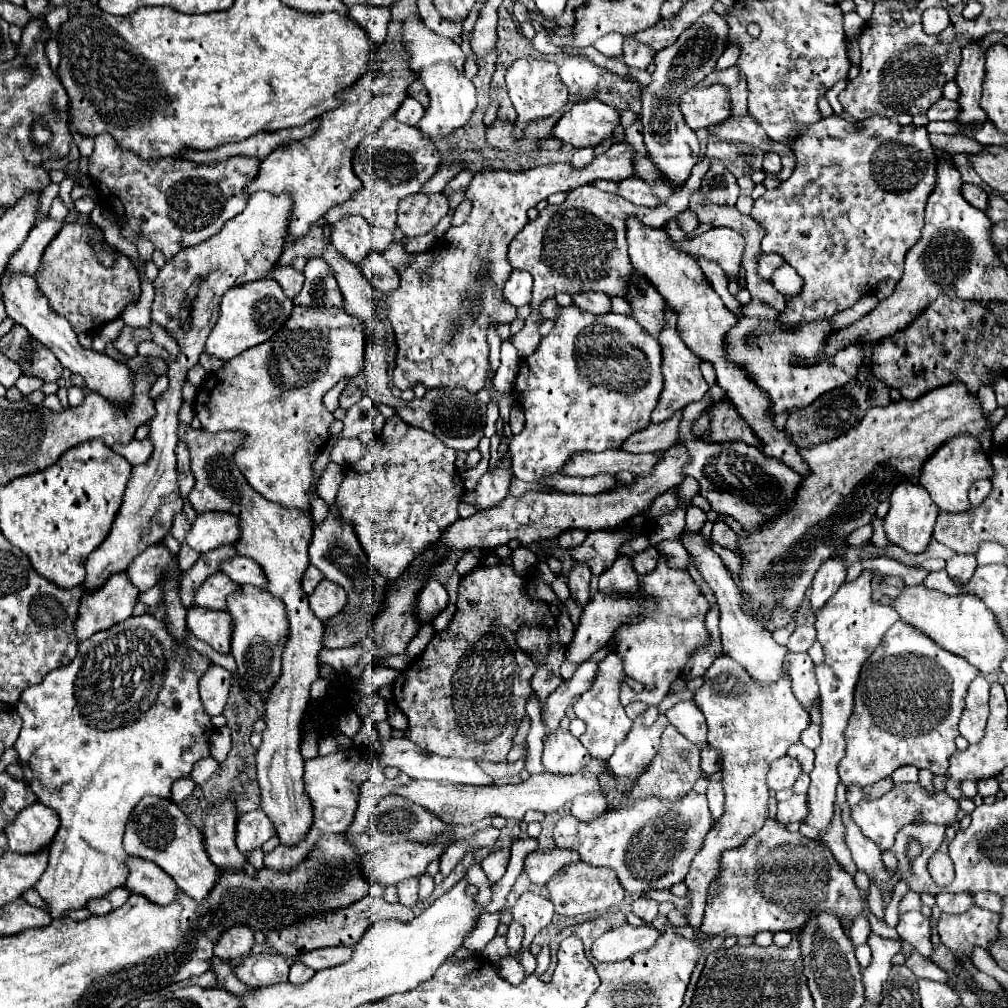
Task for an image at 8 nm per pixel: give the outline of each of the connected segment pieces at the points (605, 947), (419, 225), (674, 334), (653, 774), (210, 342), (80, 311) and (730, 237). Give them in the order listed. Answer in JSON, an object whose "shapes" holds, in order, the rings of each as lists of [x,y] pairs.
{"shapes":[[[[626,924],[602,934],[592,946],[592,956],[600,962],[620,962],[640,950],[648,950],[656,944],[658,938],[660,932],[650,926]]],[[[412,194],[398,204],[398,228],[406,238],[428,234],[448,210],[444,194]]],[[[666,310],[666,326],[660,334],[660,344],[662,344],[662,356],[664,356],[664,362],[662,362],[662,374],[664,374],[664,390],[660,394],[660,400],[658,400],[658,406],[654,408],[654,414],[650,416],[650,422],[652,424],[658,424],[658,422],[664,422],[668,420],[676,410],[682,410],[684,406],[688,406],[690,402],[696,402],[700,400],[706,392],[708,392],[708,384],[706,380],[702,378],[702,372],[700,372],[700,358],[682,342],[682,338],[678,336],[678,330],[676,330],[676,314]]],[[[666,726],[664,734],[662,734],[662,742],[660,742],[660,750],[654,758],[654,762],[650,764],[650,768],[638,778],[636,786],[632,788],[634,796],[646,798],[650,794],[658,796],[658,798],[666,798],[666,800],[676,800],[682,794],[690,792],[692,786],[696,784],[696,780],[702,776],[702,768],[700,768],[700,748],[690,744],[682,734],[678,734],[678,730],[674,730],[674,726]]],[[[272,278],[230,288],[224,294],[220,306],[222,306],[220,318],[218,318],[216,326],[212,328],[212,332],[206,340],[206,348],[204,348],[208,354],[212,354],[220,360],[232,360],[240,352],[266,342],[274,332],[278,332],[286,324],[286,320],[290,318],[292,308],[294,308],[292,300],[282,292],[280,284]]],[[[92,222],[64,224],[54,242],[50,242],[50,246],[46,248],[46,254],[36,270],[38,286],[48,298],[50,308],[54,310],[54,314],[64,316],[72,324],[76,334],[94,332],[102,324],[116,320],[128,304],[140,298],[140,276],[126,256],[116,254],[110,268],[98,262],[94,248],[90,246],[90,230],[94,228],[96,224]]],[[[712,228],[696,238],[674,242],[674,248],[692,254],[694,258],[706,258],[716,262],[728,280],[740,272],[740,258],[744,252],[744,238],[734,230]]]]}

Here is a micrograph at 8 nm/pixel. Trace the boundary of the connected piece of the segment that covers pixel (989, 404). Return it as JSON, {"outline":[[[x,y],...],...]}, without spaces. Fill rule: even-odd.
{"outline":[[[982,386],[977,395],[984,413],[991,414],[998,406],[994,390],[990,386]]]}

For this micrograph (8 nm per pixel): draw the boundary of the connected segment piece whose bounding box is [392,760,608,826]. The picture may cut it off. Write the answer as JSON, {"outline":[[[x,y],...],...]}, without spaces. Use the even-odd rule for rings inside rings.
{"outline":[[[590,760],[588,772],[584,774],[568,774],[568,776],[556,776],[556,774],[532,774],[522,784],[506,784],[506,786],[460,786],[452,782],[430,782],[430,780],[410,780],[406,786],[396,786],[392,794],[404,796],[412,800],[414,804],[426,808],[428,812],[434,812],[434,816],[442,818],[446,824],[474,824],[486,816],[502,816],[510,820],[522,820],[528,810],[538,810],[544,814],[560,812],[566,804],[572,804],[574,796],[588,794],[588,792],[602,792],[598,784],[598,774],[606,772],[608,766]]]}

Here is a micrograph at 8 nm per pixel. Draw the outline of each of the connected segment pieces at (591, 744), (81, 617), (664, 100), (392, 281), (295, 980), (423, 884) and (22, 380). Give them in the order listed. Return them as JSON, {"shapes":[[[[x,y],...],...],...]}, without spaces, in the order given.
{"shapes":[[[[598,670],[592,682],[592,688],[578,698],[574,704],[574,712],[580,720],[586,722],[586,732],[580,736],[580,742],[586,746],[592,758],[608,762],[614,748],[624,742],[626,734],[632,728],[632,720],[626,716],[624,706],[620,702],[620,682],[624,680],[624,670]]],[[[126,572],[110,574],[110,578],[106,580],[106,584],[102,584],[102,586],[96,588],[96,590],[86,590],[84,596],[82,596],[82,602],[80,602],[78,620],[76,620],[76,624],[74,624],[74,628],[76,628],[76,638],[78,638],[78,640],[86,640],[86,638],[90,638],[92,634],[100,632],[100,630],[108,630],[110,626],[120,624],[120,622],[124,622],[126,618],[130,618],[130,616],[132,616],[132,610],[134,610],[134,606],[136,606],[138,594],[140,594],[140,590],[130,582],[130,578],[126,578]]],[[[706,12],[698,22],[692,22],[674,44],[666,46],[654,56],[656,70],[652,82],[642,92],[642,136],[650,154],[650,160],[662,170],[674,184],[688,180],[692,166],[698,162],[698,138],[696,132],[686,126],[682,112],[678,110],[678,98],[700,84],[710,72],[716,70],[716,62],[726,50],[726,20],[716,12]]],[[[372,252],[368,254],[368,258],[364,260],[362,272],[366,276],[366,280],[372,284],[372,288],[376,288],[378,292],[390,292],[398,288],[398,272],[396,268],[392,268],[384,256],[380,252]]],[[[294,964],[294,966],[290,966],[290,982],[292,984],[304,984],[304,982],[308,982],[312,976],[314,976],[316,972],[312,970],[312,968],[308,968],[308,966],[302,966],[302,964]]],[[[420,876],[420,888],[418,888],[418,904],[422,904],[430,894],[434,892],[434,880],[430,876]]],[[[21,375],[17,381],[17,388],[22,394],[27,395],[33,391],[40,390],[42,384],[44,384],[44,381],[39,378]]]]}

